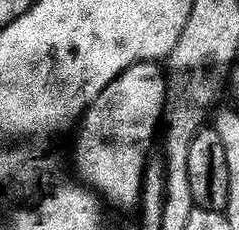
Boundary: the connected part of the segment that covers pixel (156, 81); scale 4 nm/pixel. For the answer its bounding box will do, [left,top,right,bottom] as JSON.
[73,62,167,207]

